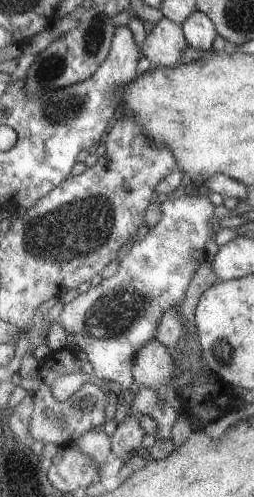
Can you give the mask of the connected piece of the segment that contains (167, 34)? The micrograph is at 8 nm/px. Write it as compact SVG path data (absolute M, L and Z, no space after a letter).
M163 18L157 23L149 26L146 37L142 45L142 55L144 59L150 61L151 67L172 67L180 62L180 57L184 49L188 48L181 25L171 19Z

